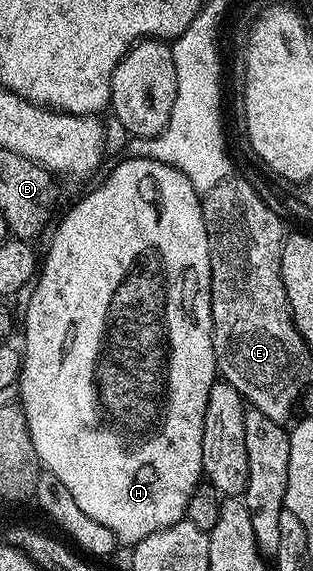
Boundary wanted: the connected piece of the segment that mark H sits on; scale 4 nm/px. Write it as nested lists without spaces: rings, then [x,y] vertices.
[[[126,156],[126,161],[121,161],[109,174],[105,177],[105,182],[98,189],[90,191],[86,197],[81,197],[69,210],[65,213],[65,218],[57,225],[57,230],[53,233],[53,242],[49,245],[49,254],[44,254],[43,260],[39,265],[39,272],[35,278],[35,284],[32,286],[33,294],[29,297],[29,302],[25,305],[25,345],[23,344],[23,356],[21,359],[21,376],[19,378],[19,390],[21,389],[21,398],[19,404],[25,418],[27,419],[27,427],[31,431],[31,443],[37,452],[38,462],[51,475],[55,475],[55,479],[59,479],[59,483],[63,483],[63,487],[67,487],[67,491],[71,491],[71,495],[75,499],[75,503],[79,503],[79,511],[83,511],[87,515],[91,515],[91,519],[95,519],[95,523],[103,523],[103,527],[107,527],[117,536],[118,542],[127,543],[126,546],[132,547],[138,541],[143,540],[147,535],[151,535],[160,529],[171,527],[175,522],[182,520],[187,507],[187,499],[191,499],[191,495],[195,491],[195,487],[202,484],[203,474],[203,419],[207,411],[207,395],[211,391],[213,382],[218,380],[217,356],[215,355],[215,347],[213,346],[213,304],[211,303],[211,255],[209,254],[209,244],[207,243],[207,227],[203,219],[203,211],[201,210],[202,198],[199,196],[198,186],[191,183],[191,179],[187,179],[187,175],[183,175],[183,171],[179,171],[175,167],[171,167],[167,163],[159,163],[150,157]]]

